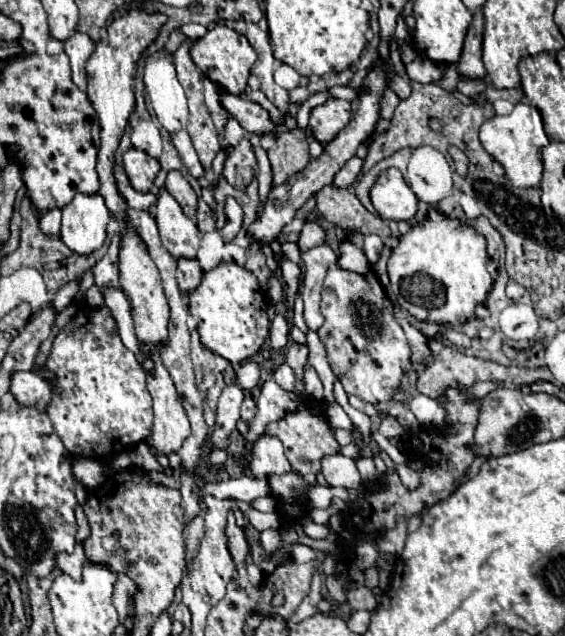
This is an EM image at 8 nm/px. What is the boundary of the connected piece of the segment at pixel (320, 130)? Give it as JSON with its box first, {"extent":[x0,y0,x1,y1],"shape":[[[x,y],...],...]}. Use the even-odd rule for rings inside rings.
{"extent":[310,98,352,144],"shape":[[[330,98],[326,104],[310,110],[310,130],[318,142],[328,144],[350,122],[352,106],[348,100]]]}

